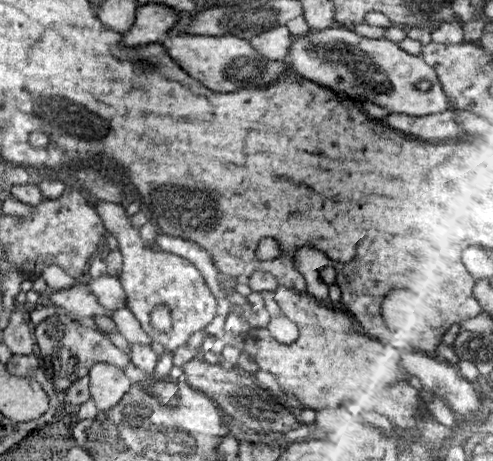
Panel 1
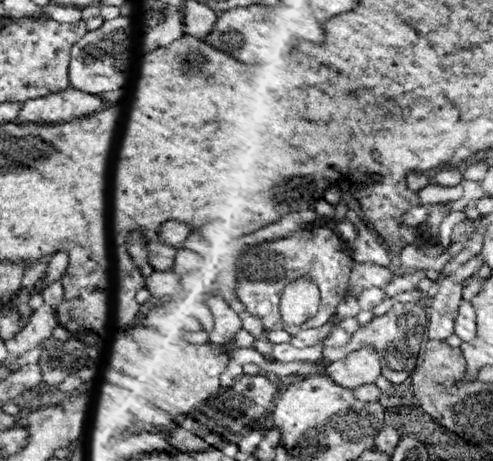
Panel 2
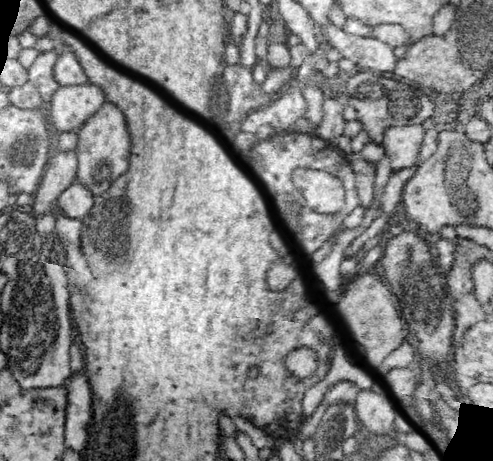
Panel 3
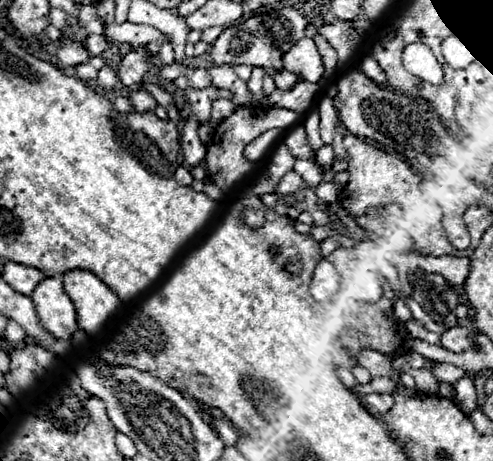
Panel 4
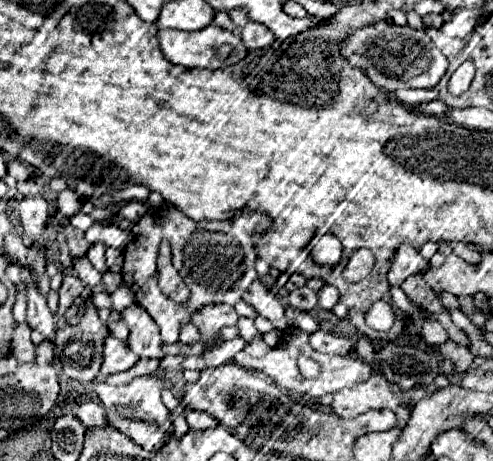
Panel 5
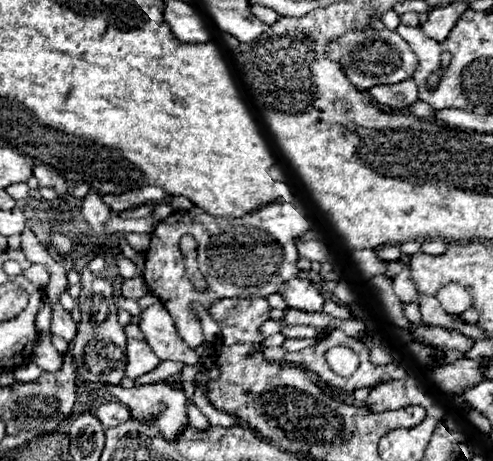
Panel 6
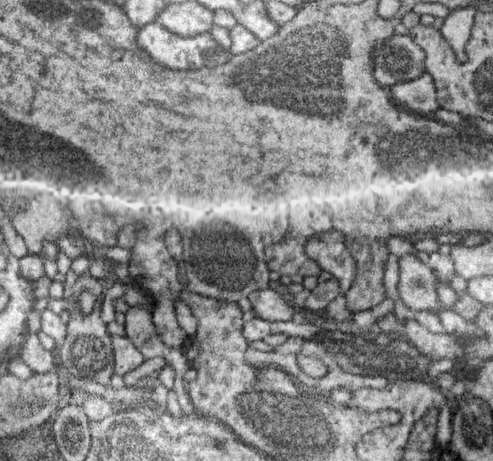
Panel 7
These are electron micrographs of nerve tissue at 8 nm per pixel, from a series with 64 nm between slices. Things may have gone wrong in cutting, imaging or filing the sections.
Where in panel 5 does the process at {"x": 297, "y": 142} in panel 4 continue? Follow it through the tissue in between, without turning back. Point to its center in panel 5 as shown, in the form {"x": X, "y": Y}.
{"x": 211, "y": 319}

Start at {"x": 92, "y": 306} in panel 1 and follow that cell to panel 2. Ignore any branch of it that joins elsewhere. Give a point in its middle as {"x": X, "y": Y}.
{"x": 405, "y": 283}

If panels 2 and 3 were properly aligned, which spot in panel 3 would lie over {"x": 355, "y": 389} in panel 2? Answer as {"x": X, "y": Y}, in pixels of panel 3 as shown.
{"x": 426, "y": 152}

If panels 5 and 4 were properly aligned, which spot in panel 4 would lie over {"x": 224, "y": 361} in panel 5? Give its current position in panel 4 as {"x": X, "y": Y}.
{"x": 337, "y": 124}

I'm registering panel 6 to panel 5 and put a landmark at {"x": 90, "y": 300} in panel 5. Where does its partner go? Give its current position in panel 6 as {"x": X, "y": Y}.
{"x": 112, "y": 303}

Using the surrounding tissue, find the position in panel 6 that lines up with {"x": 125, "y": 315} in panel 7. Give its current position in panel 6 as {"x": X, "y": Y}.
{"x": 140, "y": 318}

